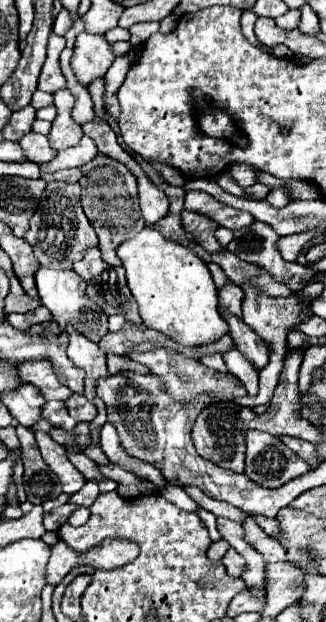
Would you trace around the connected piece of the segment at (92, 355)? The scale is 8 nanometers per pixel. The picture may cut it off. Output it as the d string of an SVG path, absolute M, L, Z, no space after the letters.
M72 326L68 328L68 336L70 336L68 356L78 368L82 368L86 372L86 396L92 402L96 396L96 388L94 388L96 380L108 376L106 354L98 348L98 344L94 344L86 336L78 334Z

